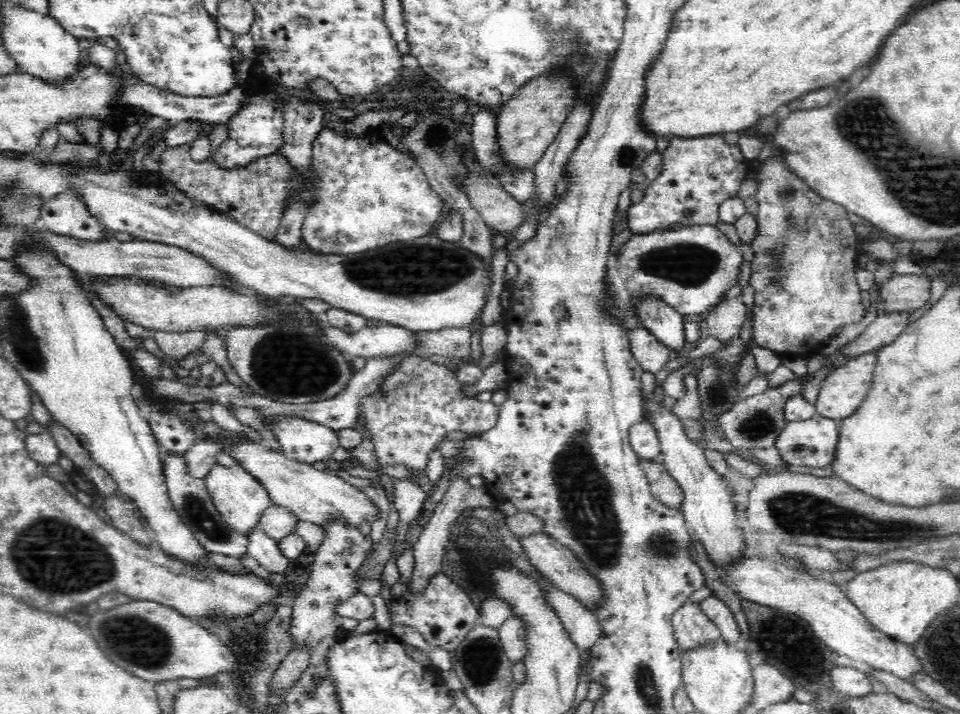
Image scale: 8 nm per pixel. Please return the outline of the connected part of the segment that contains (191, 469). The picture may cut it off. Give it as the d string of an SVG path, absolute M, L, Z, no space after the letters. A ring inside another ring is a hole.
M198 440L182 454L186 473L194 479L203 480L210 466L216 464L214 456L218 453L220 453L220 448L214 444L214 441Z

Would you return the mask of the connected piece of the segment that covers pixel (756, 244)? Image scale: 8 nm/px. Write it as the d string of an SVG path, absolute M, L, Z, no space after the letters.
M770 158L762 163L755 177L758 184L754 196L759 204L755 216L758 234L751 244L755 257L751 262L749 280L755 289L753 336L759 348L770 349L779 355L794 353L808 357L816 344L826 341L836 328L856 324L866 314L860 297L861 290L854 277L857 251L863 248L863 244L848 220L845 207L815 195L802 180L787 172L782 158Z

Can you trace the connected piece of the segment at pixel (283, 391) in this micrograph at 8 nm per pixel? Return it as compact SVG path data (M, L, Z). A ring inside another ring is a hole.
M250 292L262 307L268 309L268 316L256 324L234 324L225 339L225 348L230 366L246 384L264 398L282 404L310 404L327 401L338 396L354 378L356 371L352 367L352 356L338 350L325 338L326 324L322 316L310 312L302 303L302 298L282 294L268 296L261 292Z

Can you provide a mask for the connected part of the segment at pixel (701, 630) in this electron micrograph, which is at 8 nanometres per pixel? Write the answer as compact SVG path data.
M687 601L671 618L682 652L721 639L718 625L702 610L701 603Z

